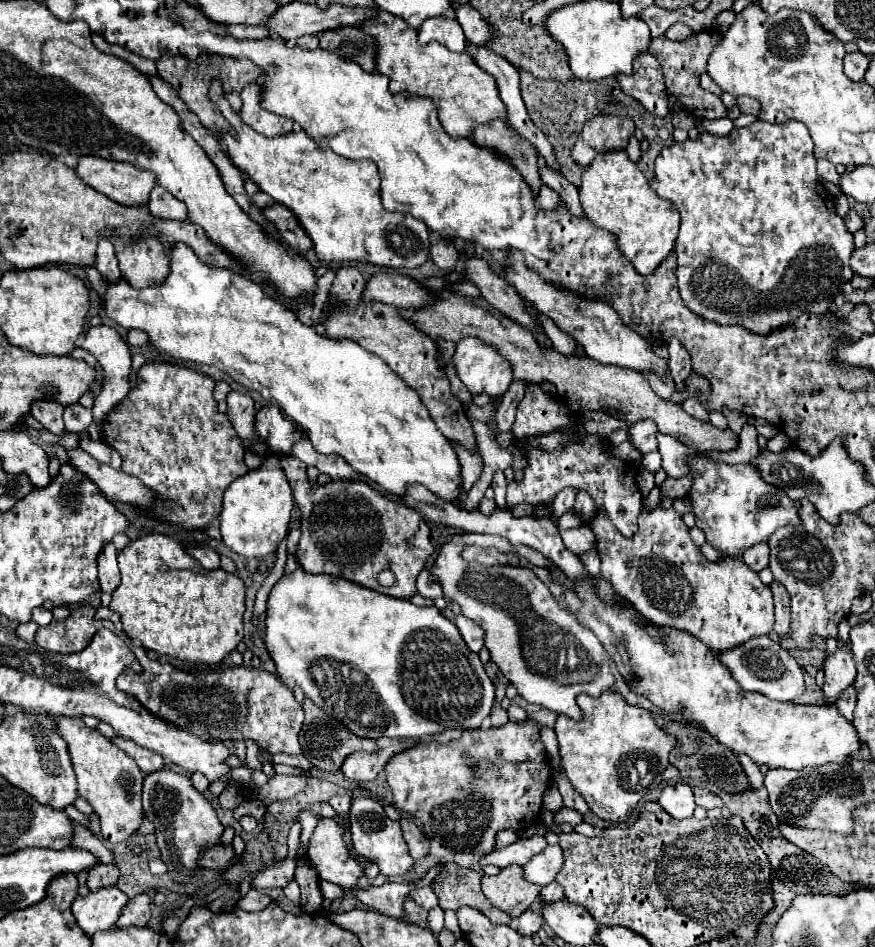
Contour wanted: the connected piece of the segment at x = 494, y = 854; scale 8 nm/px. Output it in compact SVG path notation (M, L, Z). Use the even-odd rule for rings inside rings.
M543 821L535 823L538 832L532 838L520 838L514 844L502 848L502 850L492 850L490 854L486 854L480 859L480 867L494 865L498 866L498 868L506 868L506 866L512 866L512 864L524 866L532 856L540 854L547 846L547 842L545 841L545 831L541 828Z

